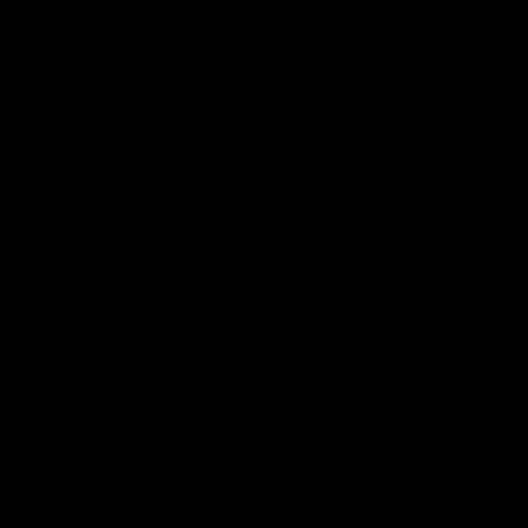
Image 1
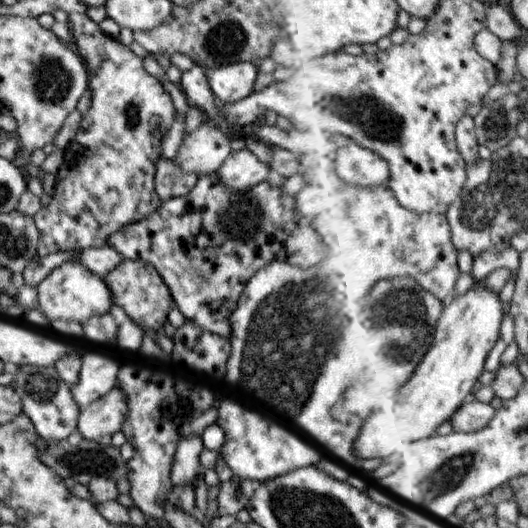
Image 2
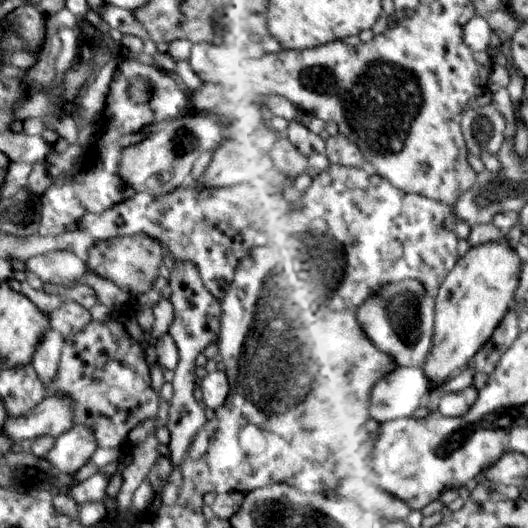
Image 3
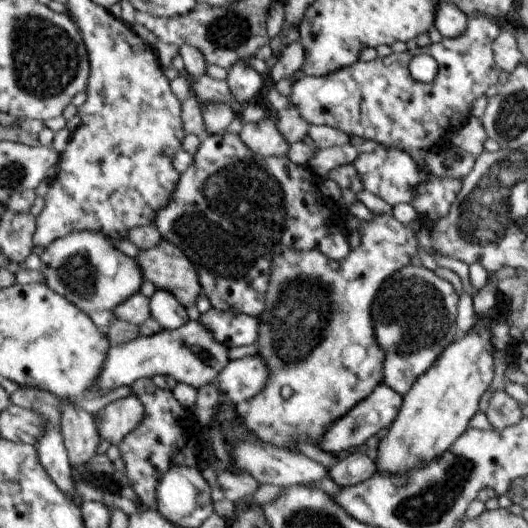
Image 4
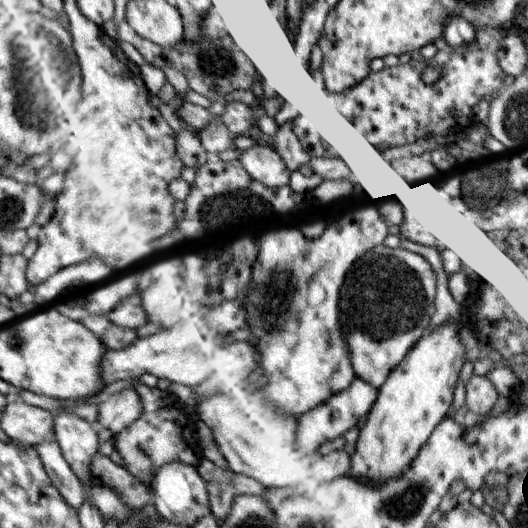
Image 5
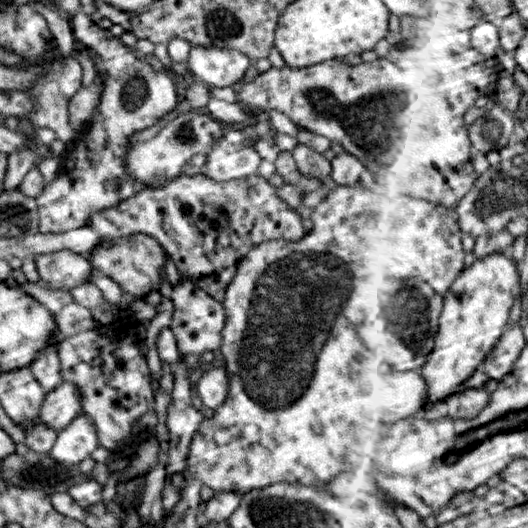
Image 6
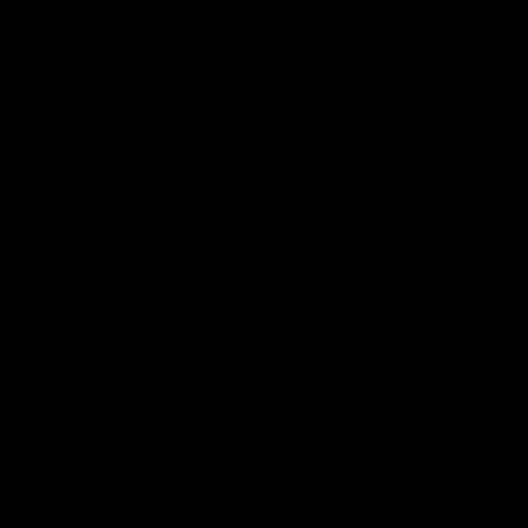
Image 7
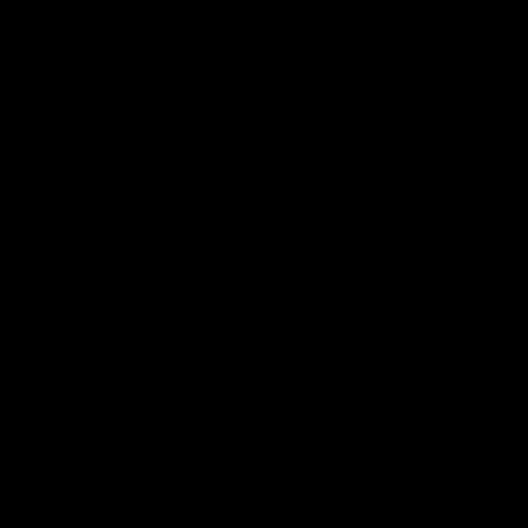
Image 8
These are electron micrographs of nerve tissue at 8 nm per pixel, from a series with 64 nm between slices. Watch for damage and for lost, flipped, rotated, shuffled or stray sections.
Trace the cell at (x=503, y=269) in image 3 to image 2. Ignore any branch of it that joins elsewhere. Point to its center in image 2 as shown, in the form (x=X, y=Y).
(x=470, y=325)

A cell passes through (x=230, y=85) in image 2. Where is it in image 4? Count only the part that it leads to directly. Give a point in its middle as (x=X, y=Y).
(x=245, y=82)

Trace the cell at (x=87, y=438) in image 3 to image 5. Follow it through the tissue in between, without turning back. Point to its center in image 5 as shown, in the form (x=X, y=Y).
(x=120, y=412)

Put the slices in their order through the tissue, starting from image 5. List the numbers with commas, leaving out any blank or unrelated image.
5, 4, 2, 6, 3

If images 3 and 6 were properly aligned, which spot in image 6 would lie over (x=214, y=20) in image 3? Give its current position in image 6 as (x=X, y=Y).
(x=207, y=17)

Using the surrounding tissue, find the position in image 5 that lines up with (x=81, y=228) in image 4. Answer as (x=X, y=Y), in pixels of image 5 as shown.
(x=77, y=265)

